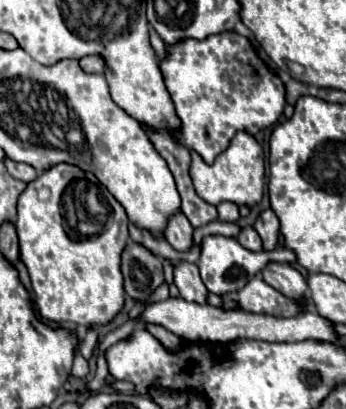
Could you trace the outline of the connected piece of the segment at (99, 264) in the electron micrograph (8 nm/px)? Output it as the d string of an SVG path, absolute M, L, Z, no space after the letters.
M60 163L46 169L36 181L30 181L18 199L16 231L20 239L20 257L28 267L34 301L46 321L68 325L104 325L124 305L124 279L120 273L120 255L128 241L128 215L114 195L94 177Z

